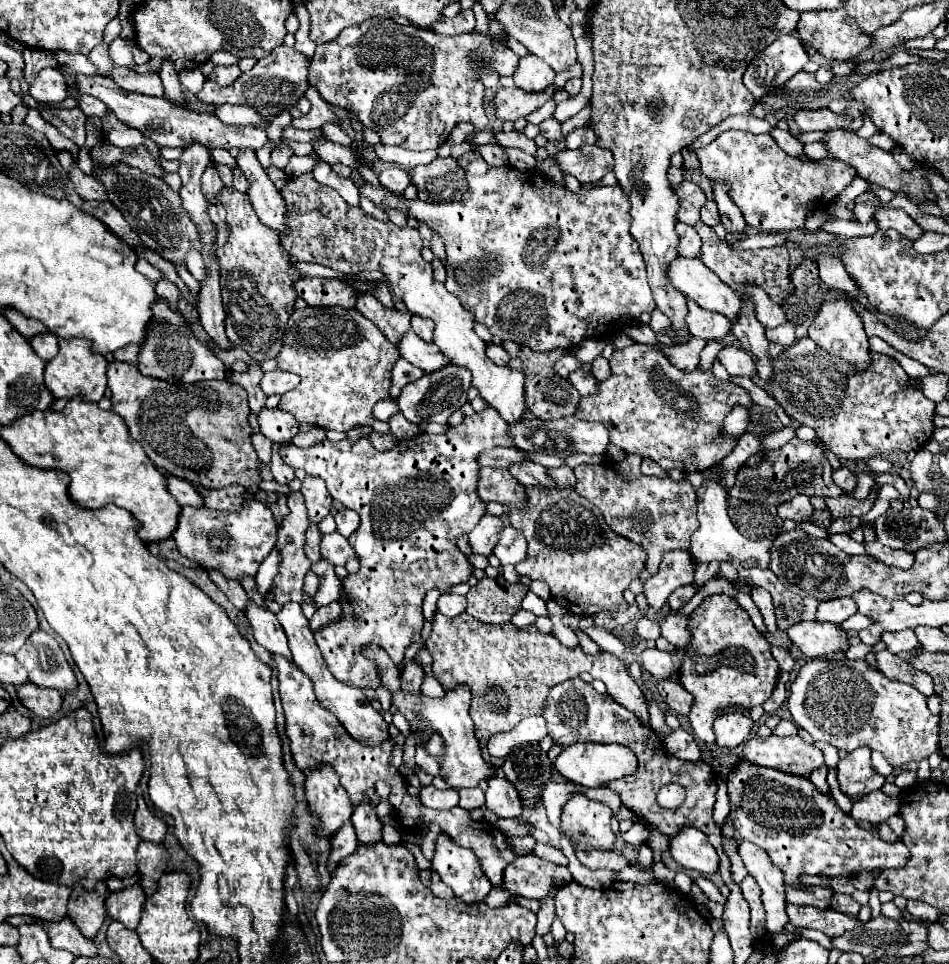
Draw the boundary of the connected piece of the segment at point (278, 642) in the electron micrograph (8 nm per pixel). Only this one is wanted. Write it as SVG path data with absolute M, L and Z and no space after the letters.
M248 600L246 618L248 618L254 638L260 646L264 646L270 654L290 656L284 630L280 628L280 622L276 620L276 616L272 612L268 612L264 606L258 606L254 600Z

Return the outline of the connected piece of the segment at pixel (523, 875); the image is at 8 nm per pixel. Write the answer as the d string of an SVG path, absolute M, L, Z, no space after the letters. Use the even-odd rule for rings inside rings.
M528 854L516 858L504 868L504 878L496 888L510 894L542 900L552 884L560 886L568 880L572 880L572 874L566 866L558 866L550 860Z

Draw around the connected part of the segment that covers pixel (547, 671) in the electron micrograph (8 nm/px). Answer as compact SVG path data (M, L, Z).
M436 612L426 650L434 658L432 672L444 688L458 684L470 686L470 718L474 720L478 740L486 740L498 732L510 732L526 716L542 716L550 690L568 678L576 678L580 672L590 672L592 678L602 680L608 694L634 712L644 726L648 726L650 720L640 686L614 654L598 652L588 656L580 648L568 650L552 634L538 632L534 624L516 628L512 624L484 624L466 612L454 618Z

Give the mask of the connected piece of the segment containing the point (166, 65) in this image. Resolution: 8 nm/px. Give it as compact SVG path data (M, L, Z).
M164 60L162 66L160 66L160 78L162 78L162 84L164 84L164 92L166 92L166 98L176 102L176 104L184 104L184 94L182 94L182 86L178 82L178 72L172 64L172 60Z

